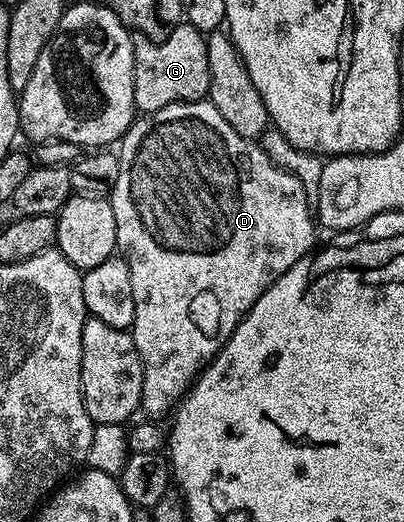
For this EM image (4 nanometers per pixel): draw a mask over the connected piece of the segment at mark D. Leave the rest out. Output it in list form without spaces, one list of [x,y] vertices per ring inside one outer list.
[[[209,101],[194,103],[174,103],[160,111],[153,111],[136,118],[127,134],[123,136],[117,147],[119,157],[119,172],[117,185],[110,193],[113,205],[113,217],[117,221],[118,254],[129,265],[129,281],[133,281],[133,301],[135,302],[135,316],[130,325],[130,333],[137,345],[137,353],[143,362],[143,401],[142,410],[148,411],[148,416],[159,417],[172,410],[178,400],[191,390],[191,384],[199,377],[199,372],[214,359],[219,348],[225,346],[237,325],[247,316],[247,310],[297,261],[310,255],[315,243],[316,220],[313,218],[313,203],[307,190],[301,185],[293,173],[281,169],[263,152],[262,146],[256,140],[241,137],[221,113]]]

